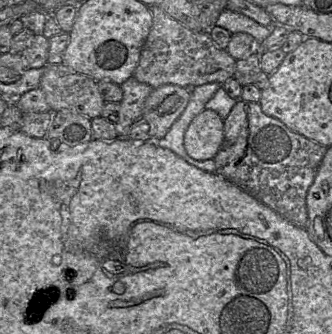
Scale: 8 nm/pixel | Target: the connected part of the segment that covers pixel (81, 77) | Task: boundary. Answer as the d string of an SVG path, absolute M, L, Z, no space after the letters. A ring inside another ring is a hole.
M62 63L45 65L39 88L44 92L51 112L69 109L89 119L98 117L102 113L105 101L99 92L96 81Z

